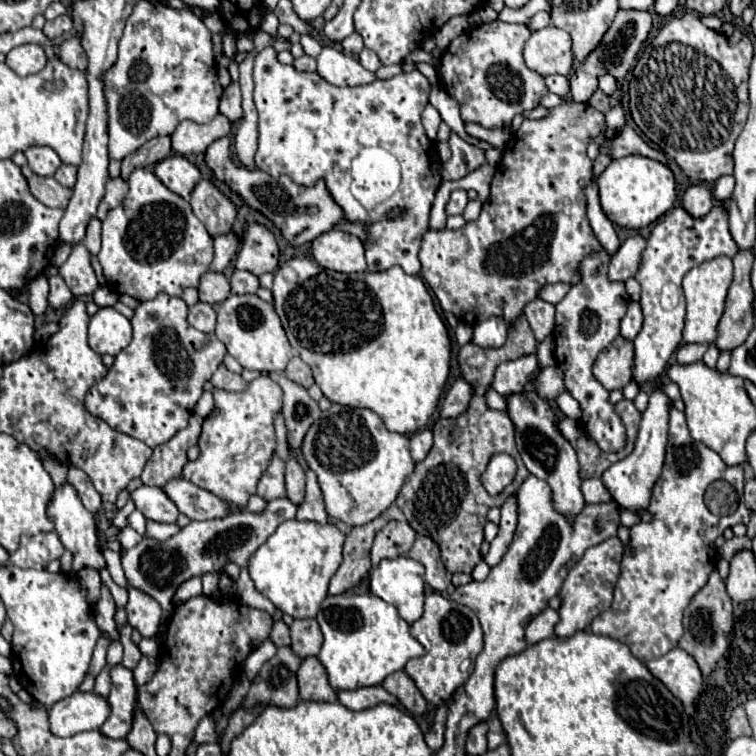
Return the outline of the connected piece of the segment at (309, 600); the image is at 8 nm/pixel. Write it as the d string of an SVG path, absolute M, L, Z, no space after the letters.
M284 521L274 535L254 553L250 559L250 577L256 589L266 595L282 613L304 619L314 617L326 599L328 581L342 565L342 547L346 533L334 521L316 523L316 521Z

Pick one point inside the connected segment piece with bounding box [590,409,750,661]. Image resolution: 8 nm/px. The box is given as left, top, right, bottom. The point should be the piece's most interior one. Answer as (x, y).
(670, 558)

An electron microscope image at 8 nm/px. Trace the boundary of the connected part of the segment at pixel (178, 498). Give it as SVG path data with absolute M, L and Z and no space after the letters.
M182 477L170 479L162 489L172 499L172 503L178 507L178 511L190 519L206 521L206 519L220 519L220 517L230 515L222 499L200 489L198 485L188 483Z

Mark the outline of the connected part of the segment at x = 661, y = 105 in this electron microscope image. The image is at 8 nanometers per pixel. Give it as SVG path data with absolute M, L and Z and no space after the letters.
M686 13L682 17L674 17L670 19L660 31L658 35L652 39L652 43L648 47L644 47L636 67L632 69L632 79L630 79L630 115L634 119L634 123L640 127L640 131L658 147L662 149L668 157L672 157L680 169L690 177L690 181L694 183L702 183L702 181L716 181L722 175L732 175L732 149L734 149L734 141L738 139L746 115L748 115L748 67L752 63L752 43L748 37L742 37L742 41L738 41L734 47L728 45L728 39L708 27L702 25L700 17L696 13Z

